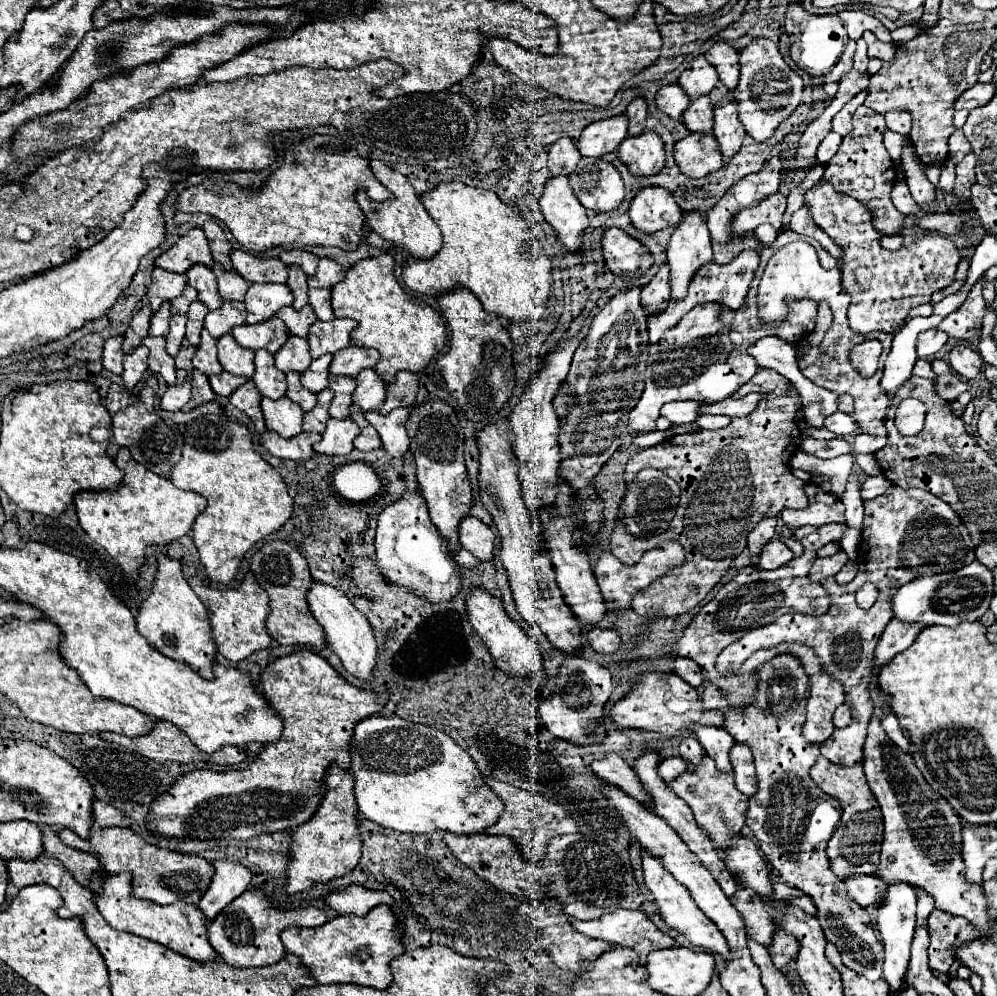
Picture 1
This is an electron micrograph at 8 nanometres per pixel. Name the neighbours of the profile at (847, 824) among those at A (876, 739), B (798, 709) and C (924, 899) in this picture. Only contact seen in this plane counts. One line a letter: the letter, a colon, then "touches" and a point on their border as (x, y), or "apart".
A: touches (881, 814)
B: touches (839, 820)
C: apart

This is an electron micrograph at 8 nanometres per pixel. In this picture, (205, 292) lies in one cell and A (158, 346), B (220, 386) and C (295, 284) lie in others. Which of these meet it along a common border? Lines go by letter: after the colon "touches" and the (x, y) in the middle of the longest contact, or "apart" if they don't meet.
A: apart
B: apart
C: apart

